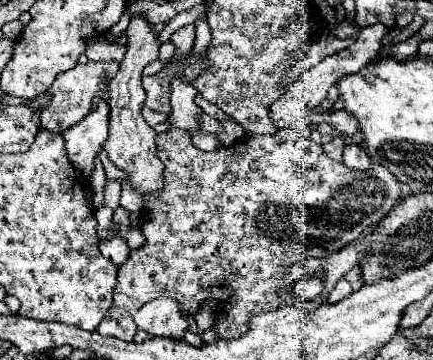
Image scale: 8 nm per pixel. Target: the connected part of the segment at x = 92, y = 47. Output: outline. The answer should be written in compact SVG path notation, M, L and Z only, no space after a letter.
M103 36L99 40L97 38L87 38L85 44L87 44L85 54L87 54L89 60L117 60L117 62L121 62L123 52L125 52L125 46L111 44Z

